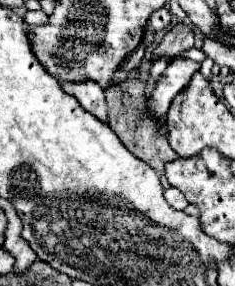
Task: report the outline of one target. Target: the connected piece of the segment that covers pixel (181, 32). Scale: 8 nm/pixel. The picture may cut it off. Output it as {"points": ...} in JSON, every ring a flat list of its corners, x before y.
{"points":[[175,25,165,37,163,41,157,45,155,49,155,57,161,57,161,55,169,55,169,57,177,57,179,53,187,51,193,47,193,29,191,25]]}

